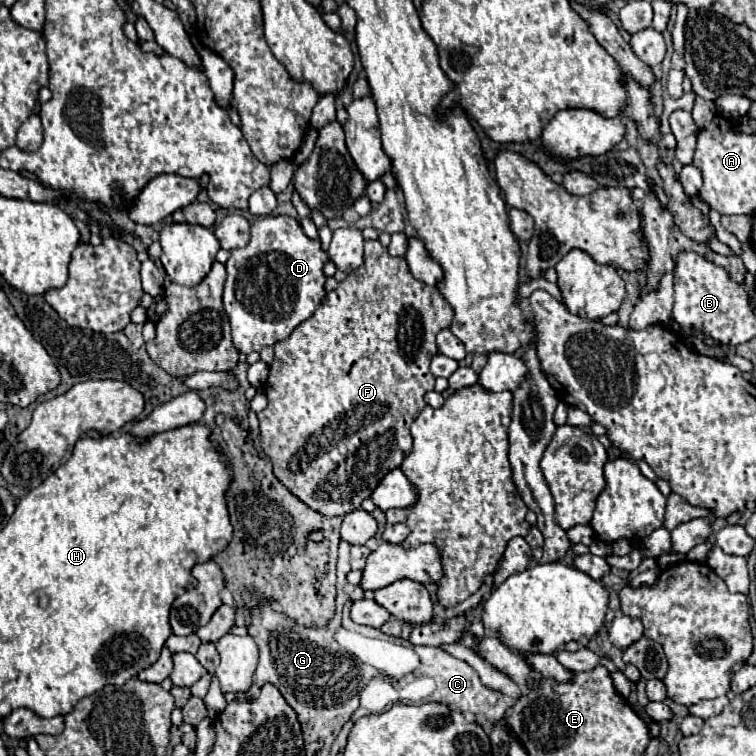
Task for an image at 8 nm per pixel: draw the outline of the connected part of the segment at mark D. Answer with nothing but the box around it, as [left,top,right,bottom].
[224,215,328,353]

